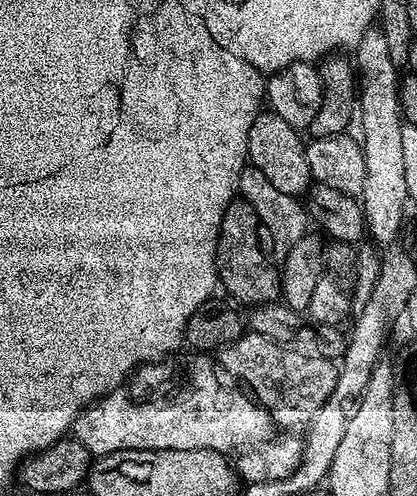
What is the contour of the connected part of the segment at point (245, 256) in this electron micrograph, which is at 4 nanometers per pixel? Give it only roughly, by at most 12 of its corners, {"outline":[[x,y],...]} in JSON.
{"outline":[[254,206],[222,214],[219,283],[247,306],[281,299]]}

